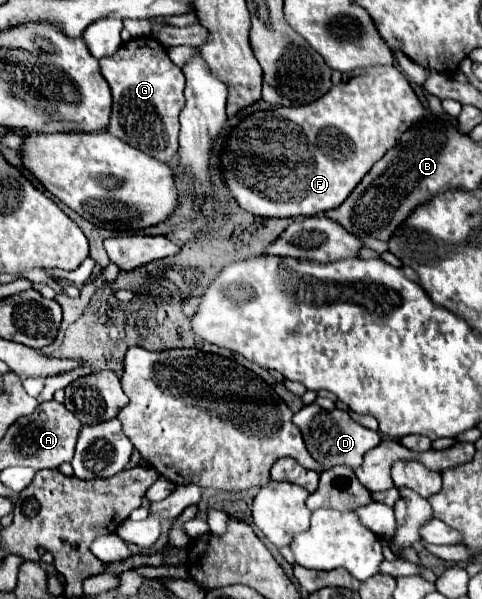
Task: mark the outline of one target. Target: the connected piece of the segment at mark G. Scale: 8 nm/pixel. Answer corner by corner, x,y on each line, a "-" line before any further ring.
154,37
130,39
122,43
114,55
102,57
100,69
114,99
108,131
158,161
172,161
178,153
178,115
184,107
184,73
170,61
166,49

